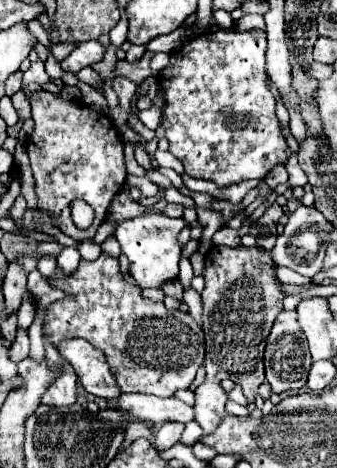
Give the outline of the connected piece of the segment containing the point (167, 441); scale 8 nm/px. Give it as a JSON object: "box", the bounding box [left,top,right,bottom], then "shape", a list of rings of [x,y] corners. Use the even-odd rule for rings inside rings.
{"box":[157,423,185,449],"shape":[[[165,423],[159,431],[157,431],[157,445],[161,447],[161,449],[171,449],[175,443],[179,443],[179,437],[181,437],[181,433],[183,433],[183,429],[185,429],[185,425],[183,423]]]}

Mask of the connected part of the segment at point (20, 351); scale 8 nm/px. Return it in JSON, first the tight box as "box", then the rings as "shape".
{"box":[9,329,29,363],"shape":[[[19,329],[19,331],[17,331],[17,339],[13,341],[13,347],[9,349],[9,357],[11,357],[11,361],[19,363],[19,361],[23,361],[27,355],[29,355],[29,337],[27,337],[25,331]]]}

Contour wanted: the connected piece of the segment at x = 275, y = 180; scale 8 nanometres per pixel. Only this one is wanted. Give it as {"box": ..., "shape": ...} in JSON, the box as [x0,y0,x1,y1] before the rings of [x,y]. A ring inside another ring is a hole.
{"box":[265,165,289,189],"shape":[[[275,165],[275,167],[271,169],[271,173],[265,177],[265,183],[267,183],[271,189],[275,189],[277,185],[287,183],[287,181],[289,181],[289,173],[287,173],[287,169],[285,169],[283,165]]]}

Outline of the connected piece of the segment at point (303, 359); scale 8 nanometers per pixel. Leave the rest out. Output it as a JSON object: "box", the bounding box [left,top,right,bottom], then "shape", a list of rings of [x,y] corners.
{"box":[265,311,311,393],"shape":[[[283,311],[279,319],[273,323],[267,351],[265,351],[265,375],[269,385],[275,393],[293,393],[305,387],[307,375],[311,369],[311,353],[307,347],[307,339],[303,335],[303,329],[297,323],[297,311]]]}

